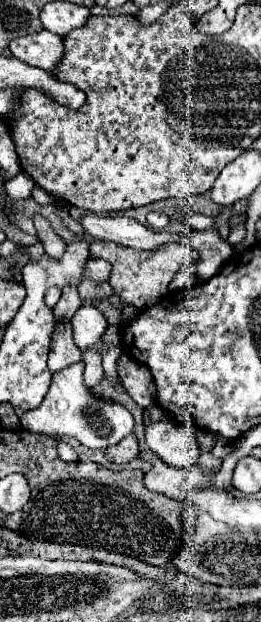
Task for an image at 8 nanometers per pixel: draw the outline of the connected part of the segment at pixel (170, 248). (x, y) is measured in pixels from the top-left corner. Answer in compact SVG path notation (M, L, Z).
M92 242L90 254L100 256L112 264L110 284L122 300L126 300L130 306L142 310L148 306L154 306L166 296L168 284L174 280L174 276L186 268L188 264L198 260L198 252L192 246L186 244L166 244L156 250L134 250L128 246L120 246L114 242Z

